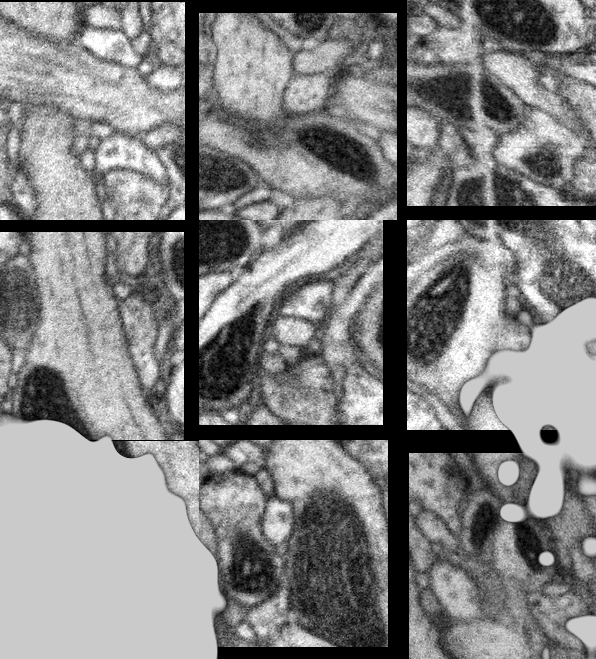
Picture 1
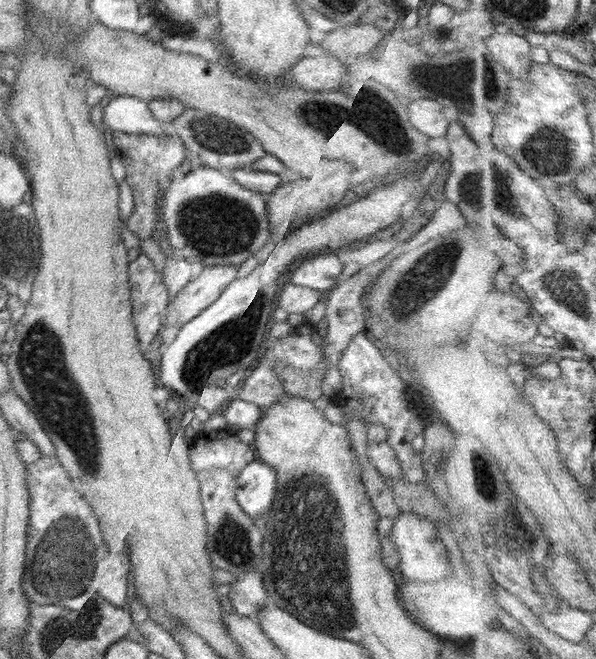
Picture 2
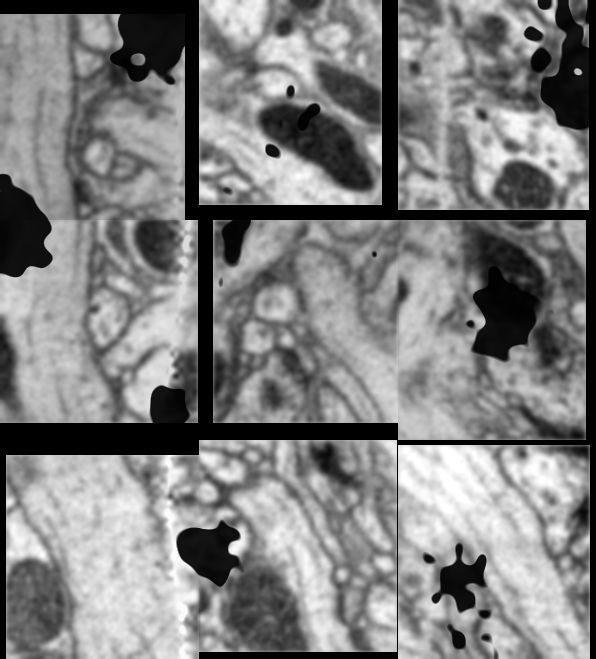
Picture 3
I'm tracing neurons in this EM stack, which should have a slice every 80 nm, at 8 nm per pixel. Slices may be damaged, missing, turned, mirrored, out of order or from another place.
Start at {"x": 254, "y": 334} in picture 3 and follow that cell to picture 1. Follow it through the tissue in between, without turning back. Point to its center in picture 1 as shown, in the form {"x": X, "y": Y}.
{"x": 287, "y": 330}

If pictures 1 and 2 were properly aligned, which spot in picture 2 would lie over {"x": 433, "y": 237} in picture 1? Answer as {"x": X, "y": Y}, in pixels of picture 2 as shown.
{"x": 431, "y": 220}

